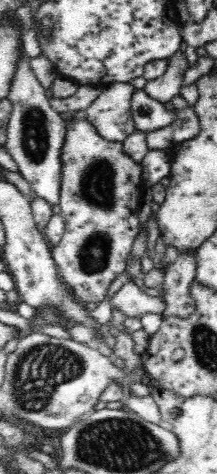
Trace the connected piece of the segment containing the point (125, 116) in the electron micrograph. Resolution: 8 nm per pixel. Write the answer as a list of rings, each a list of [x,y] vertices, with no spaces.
[[[126,82],[112,83],[85,110],[85,115],[98,129],[102,138],[110,142],[123,141],[136,130],[130,98],[134,88]]]

